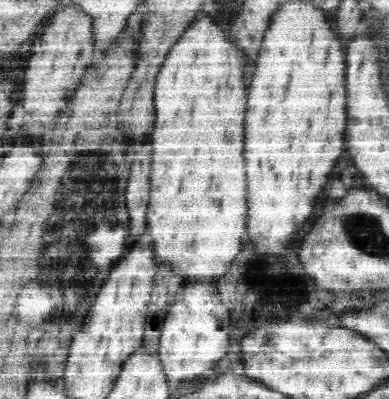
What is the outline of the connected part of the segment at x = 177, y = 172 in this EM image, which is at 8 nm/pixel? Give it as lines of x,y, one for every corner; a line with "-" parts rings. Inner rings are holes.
202,17
202,19
196,19
194,21
194,25
192,25
192,29
188,29
188,33
184,33
184,37
176,43
176,47
172,49
172,53
168,55
168,61
164,63
164,69
160,71
160,77
158,77
158,81
156,81
156,129
152,131
152,165
150,165
150,205
148,205
148,229
150,229
150,237
152,237
152,249
154,249
154,255
156,255
156,263
158,263
158,271
168,270
170,272
176,274
180,281
184,281
184,283
190,283
190,285
194,285
194,283
210,283
210,288
212,285
216,285
218,283
218,279
220,277
224,277
228,271
230,271
230,267
232,267
232,261
236,259
236,255
240,253
240,237
246,233
246,225
244,225
244,221
246,221
246,211
244,211
244,207
246,207
246,177
244,177
244,157
242,157
242,147
244,147
244,111
246,111
246,93
244,93
244,89
242,89
242,81
240,81
240,53
230,45
230,41
226,39
226,37
222,37
222,33
210,23
210,19
208,17

